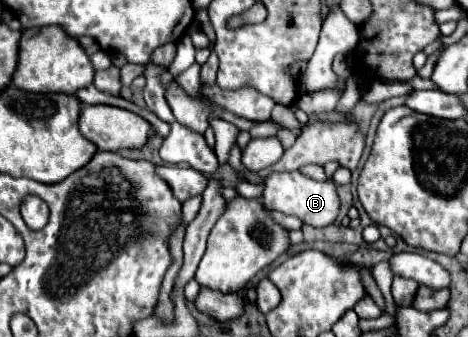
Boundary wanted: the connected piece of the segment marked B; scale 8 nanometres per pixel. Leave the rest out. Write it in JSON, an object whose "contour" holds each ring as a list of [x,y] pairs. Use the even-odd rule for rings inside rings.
{"contour":[[[329,162],[324,166],[327,176],[326,182],[316,182],[312,178],[302,176],[300,172],[292,172],[292,174],[270,174],[264,182],[264,194],[262,194],[262,202],[266,204],[266,208],[272,210],[280,210],[284,214],[292,214],[296,218],[300,218],[304,224],[310,224],[314,228],[324,228],[334,224],[334,220],[338,218],[340,212],[340,198],[336,192],[336,186],[332,182],[332,174],[339,167],[336,162]]]}

